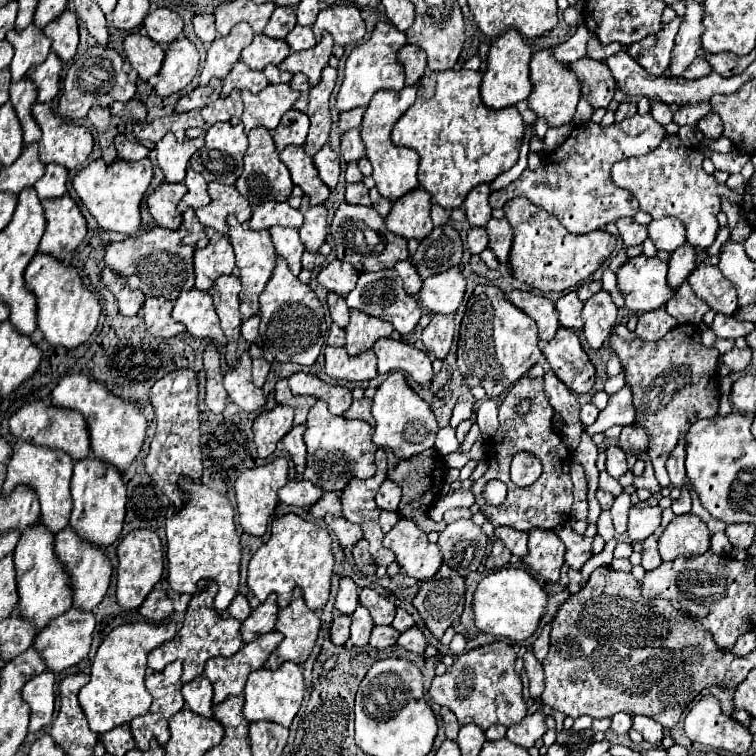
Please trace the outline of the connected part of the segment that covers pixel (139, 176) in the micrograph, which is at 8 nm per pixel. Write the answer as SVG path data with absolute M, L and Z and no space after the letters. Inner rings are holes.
M119 134L115 138L115 148L121 160L115 160L111 164L105 164L103 158L93 160L87 168L77 172L77 176L73 178L73 188L103 230L115 230L129 236L135 234L141 226L139 204L153 178L153 168L151 168L151 160L147 158L149 148L137 142L129 142L125 134ZM127 160L137 160L137 162L127 162Z

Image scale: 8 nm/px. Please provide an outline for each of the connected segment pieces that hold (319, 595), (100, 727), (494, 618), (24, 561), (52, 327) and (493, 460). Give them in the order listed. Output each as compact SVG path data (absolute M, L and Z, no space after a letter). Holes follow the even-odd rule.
M283 514L273 518L269 540L249 560L247 586L261 602L265 602L271 592L275 592L279 608L285 608L291 602L293 588L301 588L307 606L311 610L321 610L329 600L331 574L333 554L329 532L315 522L299 518L297 514Z
M175 622L123 624L107 634L91 664L91 680L79 690L79 704L89 720L89 728L95 734L109 732L111 728L127 724L135 716L143 716L149 710L151 694L145 688L147 654L159 644L173 638L175 634Z
M509 566L509 568L501 568L487 574L477 584L471 610L473 610L473 620L477 630L493 634L493 636L511 638L513 642L521 642L535 632L539 618L545 612L545 606L547 606L547 594L537 584L537 580L523 568Z
M37 522L35 528L27 530L13 552L13 560L15 560L15 570L17 570L17 590L19 590L19 604L17 604L17 612L23 620L31 622L35 632L39 634L39 630L43 630L45 626L49 626L49 622L53 622L59 614L65 614L71 606L73 606L73 598L71 598L71 586L67 572L63 570L61 562L57 560L55 552L53 552L53 536L51 532L47 532L41 522Z
M35 254L25 268L25 284L27 290L31 290L37 298L37 328L43 332L45 340L51 346L71 350L89 340L91 332L97 328L101 306L95 294L81 284L75 268L63 266L59 260L47 254Z
M523 376L509 390L505 400L499 404L499 422L501 422L501 426L495 432L495 436L489 440L489 446L487 446L489 468L483 474L483 482L477 480L473 484L473 488L471 488L473 494L475 494L475 504L481 508L481 512L485 514L485 518L493 526L511 526L515 530L525 530L525 532L531 530L533 526L539 526L539 528L545 528L545 530L553 530L557 524L561 524L569 516L571 504L573 504L573 494L571 494L573 484L571 484L571 476L569 476L569 466L571 466L569 458L573 458L573 454L569 454L571 450L565 446L563 438L553 430L553 424L551 424L553 412L555 412L553 406L549 404L549 400L543 394L543 378L533 378L531 380L531 378ZM521 398L537 400L537 410L533 408L525 418L517 418L515 412L513 412L513 406ZM517 452L533 452L543 464L543 474L539 476L539 480L533 486L519 488L509 478L509 464L511 464L511 458ZM485 476L497 478L497 480L505 482L507 488L509 488L507 500L501 506L497 506L497 508L485 504L485 500L481 496L483 486L485 486Z

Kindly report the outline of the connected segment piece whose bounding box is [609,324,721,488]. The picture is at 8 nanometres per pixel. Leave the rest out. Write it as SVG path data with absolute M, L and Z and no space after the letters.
M679 324L675 326L665 338L657 342L643 342L635 338L633 342L621 340L617 334L611 334L609 338L609 350L617 354L623 370L625 370L625 386L631 386L633 392L633 406L635 406L635 424L643 426L651 434L649 442L649 458L655 468L655 476L661 484L661 488L669 488L669 474L665 468L665 462L673 448L679 444L679 438L687 434L687 430L701 418L713 418L719 408L719 372L717 372L717 356L719 352L713 348L705 348L701 344L701 330L691 324Z

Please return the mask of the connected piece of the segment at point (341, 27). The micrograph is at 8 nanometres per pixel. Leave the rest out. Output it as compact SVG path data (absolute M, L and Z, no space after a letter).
M335 4L327 6L319 12L313 32L317 42L321 40L323 32L329 32L339 46L355 44L365 36L365 22L361 12L355 4Z

